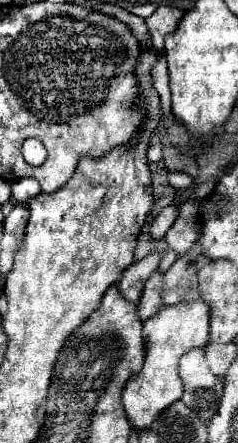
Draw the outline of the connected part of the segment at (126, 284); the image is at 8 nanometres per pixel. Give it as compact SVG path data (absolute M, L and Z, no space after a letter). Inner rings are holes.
M153 252L153 254L145 256L143 260L131 264L131 266L123 272L123 278L117 282L117 286L119 286L121 294L123 294L129 302L139 304L139 296L141 296L141 292L143 292L143 284L145 284L147 278L157 270L159 262L161 262L161 254Z

